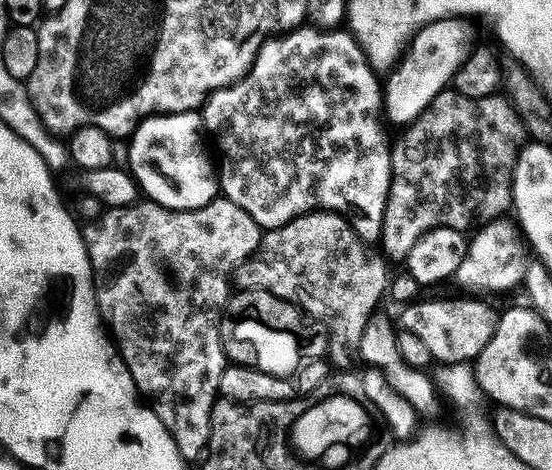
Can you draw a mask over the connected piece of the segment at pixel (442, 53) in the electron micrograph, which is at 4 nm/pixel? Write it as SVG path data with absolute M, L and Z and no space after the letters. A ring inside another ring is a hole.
M451 16L429 22L421 26L417 34L410 39L408 49L399 57L396 65L389 71L390 79L384 82L384 118L387 123L406 128L417 121L432 104L432 100L441 90L453 83L454 73L464 64L470 55L470 26L463 17Z

